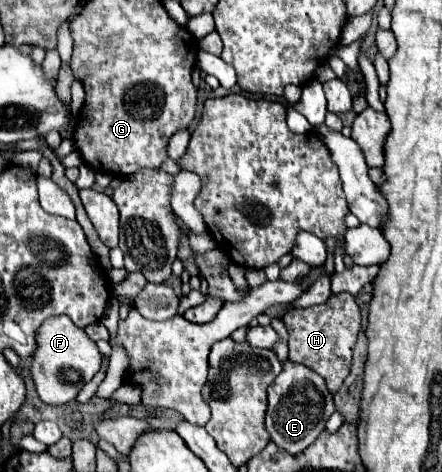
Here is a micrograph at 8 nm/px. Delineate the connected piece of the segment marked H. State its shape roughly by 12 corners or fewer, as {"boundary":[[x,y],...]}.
{"boundary":[[348,292],[282,316],[290,362],[334,394],[350,372],[360,308]]}

